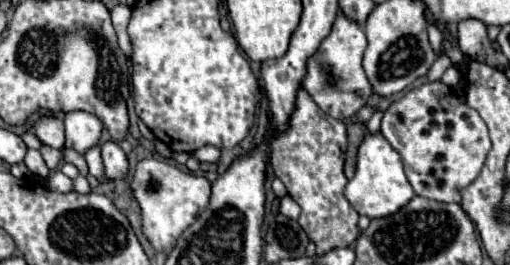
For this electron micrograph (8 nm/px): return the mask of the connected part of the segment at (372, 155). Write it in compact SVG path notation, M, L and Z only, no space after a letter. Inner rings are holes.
M380 131L368 133L358 147L356 173L346 185L346 199L350 201L350 205L360 215L368 215L370 219L374 219L374 217L392 215L402 205L406 205L412 197L414 197L414 189L410 187L404 175L404 163L400 153L394 147L390 147L390 143Z

